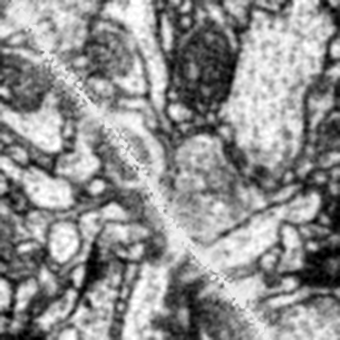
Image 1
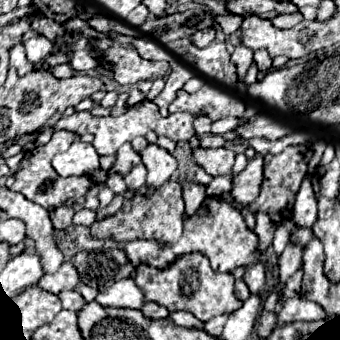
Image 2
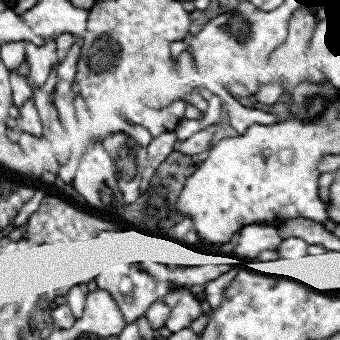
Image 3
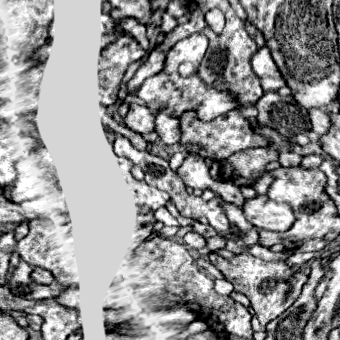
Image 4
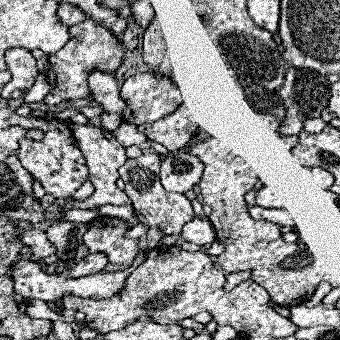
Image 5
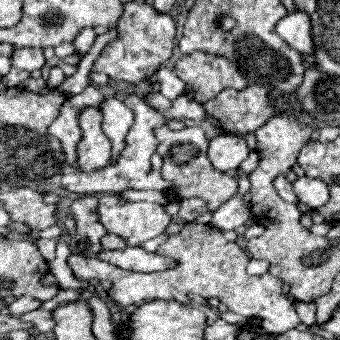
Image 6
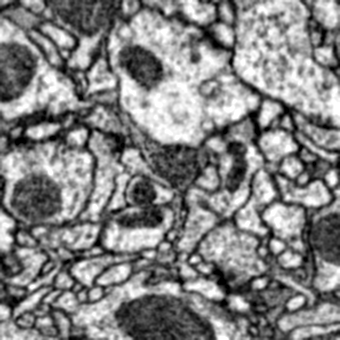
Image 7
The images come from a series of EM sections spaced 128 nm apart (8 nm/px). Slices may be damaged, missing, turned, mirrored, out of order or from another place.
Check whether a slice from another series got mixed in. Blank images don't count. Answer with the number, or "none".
1

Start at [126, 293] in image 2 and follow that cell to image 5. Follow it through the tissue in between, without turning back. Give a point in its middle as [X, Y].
[265, 12]

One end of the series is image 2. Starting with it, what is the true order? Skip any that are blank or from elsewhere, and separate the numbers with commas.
2, 4, 6, 5, 3, 7

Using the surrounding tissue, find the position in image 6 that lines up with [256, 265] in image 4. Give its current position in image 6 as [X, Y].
[299, 237]

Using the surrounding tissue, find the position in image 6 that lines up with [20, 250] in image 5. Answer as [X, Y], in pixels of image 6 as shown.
[37, 225]

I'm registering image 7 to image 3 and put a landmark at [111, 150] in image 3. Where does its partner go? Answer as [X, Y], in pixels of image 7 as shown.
[132, 204]

